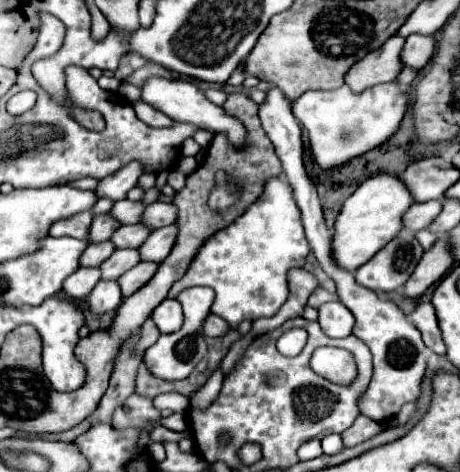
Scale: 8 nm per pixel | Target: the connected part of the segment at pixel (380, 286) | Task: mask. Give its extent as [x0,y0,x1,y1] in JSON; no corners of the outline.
[355,229,423,291]

